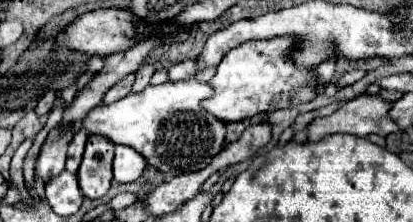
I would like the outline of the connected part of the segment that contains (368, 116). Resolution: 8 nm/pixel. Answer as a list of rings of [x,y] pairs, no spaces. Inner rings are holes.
[[[359,95],[347,101],[329,117],[317,117],[307,125],[307,141],[317,143],[333,133],[351,133],[357,137],[367,137],[377,133],[381,137],[397,131],[395,123],[387,117],[391,103],[377,95]]]

